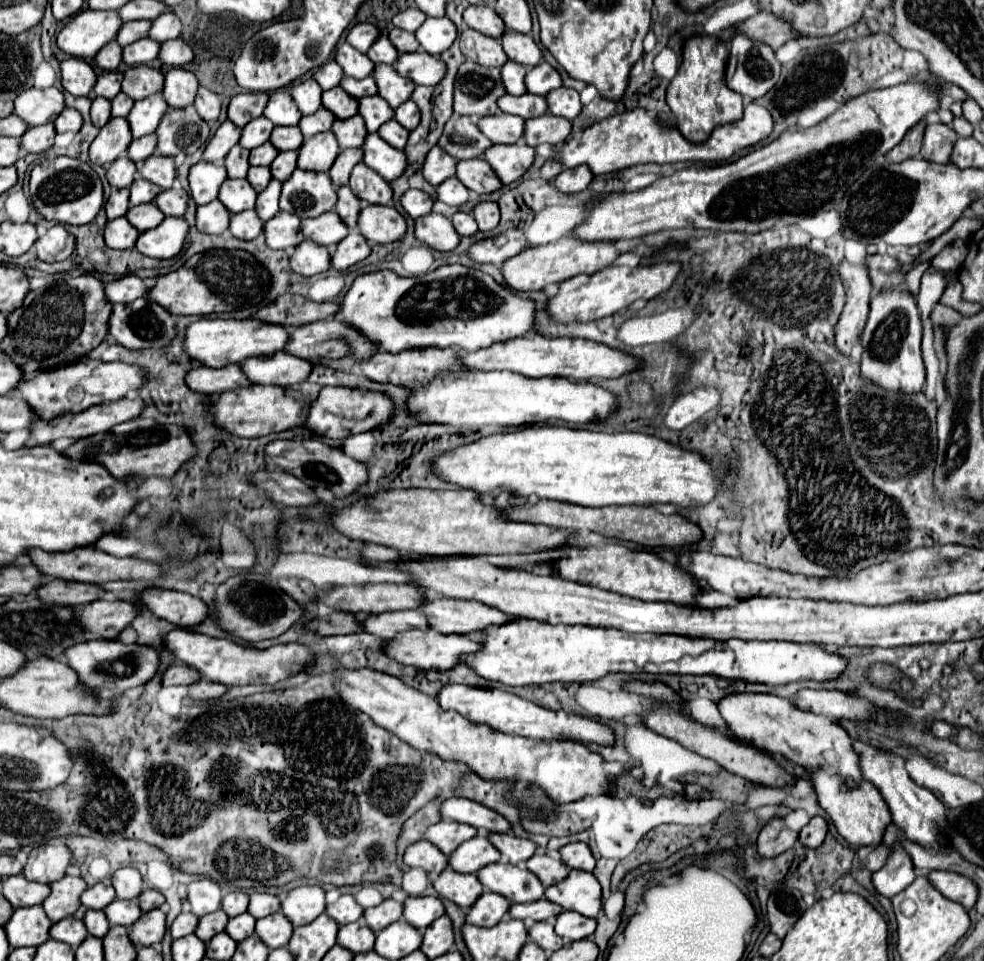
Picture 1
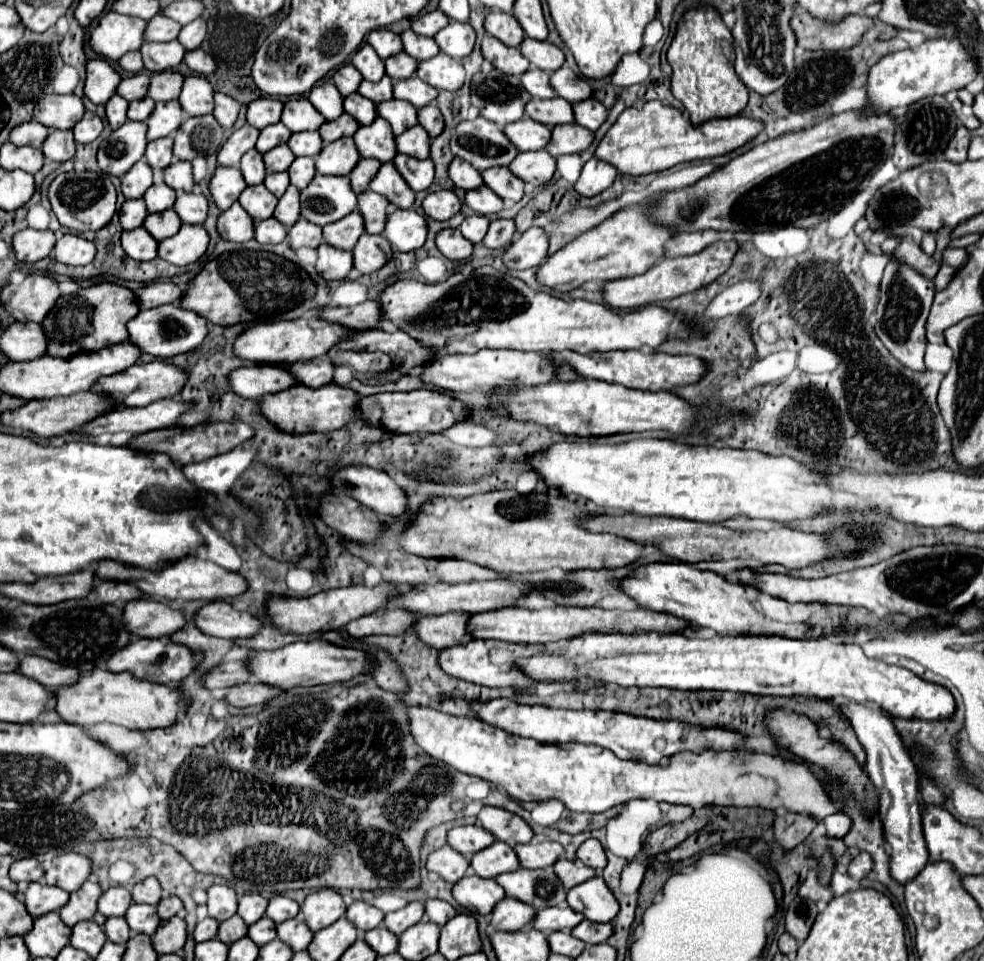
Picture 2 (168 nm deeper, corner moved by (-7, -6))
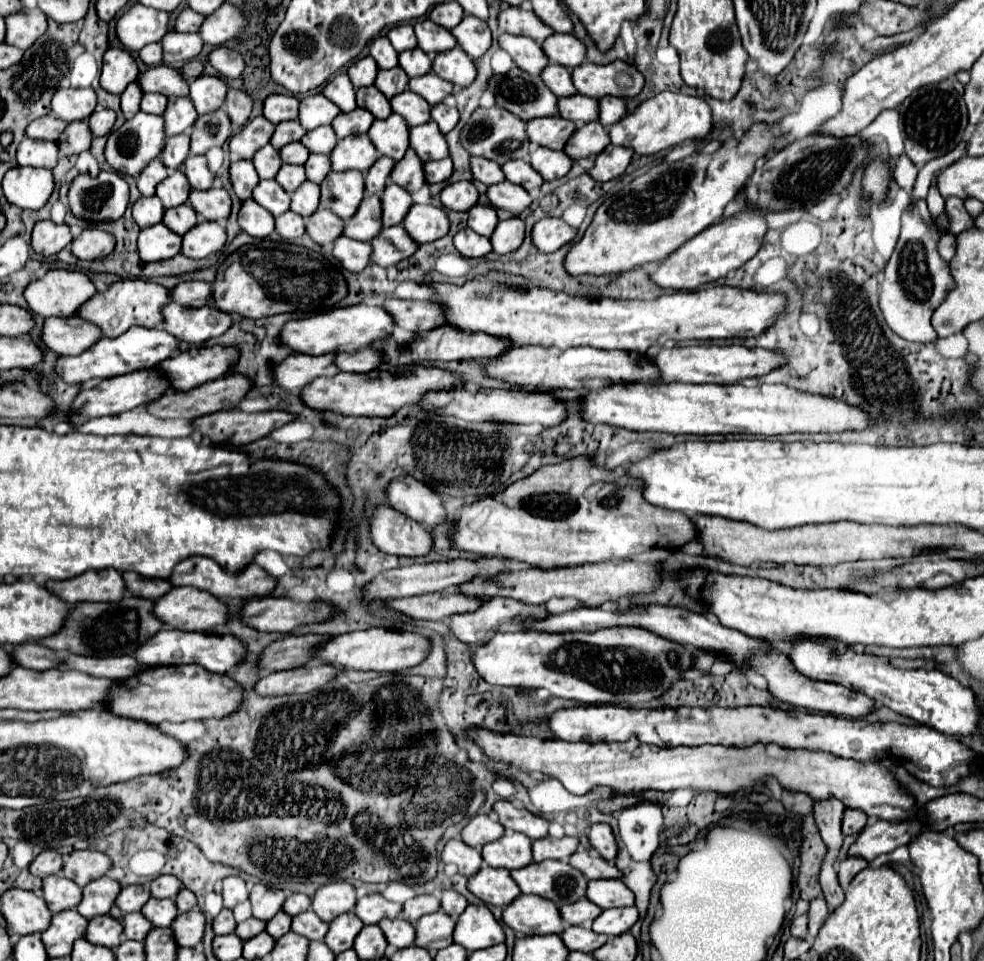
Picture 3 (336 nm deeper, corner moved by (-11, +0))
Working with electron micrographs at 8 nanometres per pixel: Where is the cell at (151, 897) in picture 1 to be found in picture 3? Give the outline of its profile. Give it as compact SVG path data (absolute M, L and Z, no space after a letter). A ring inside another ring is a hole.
M181 889L179 891L179 895L175 897L175 903L177 903L177 907L179 907L179 911L183 913L183 911L189 911L189 909L193 909L193 907L197 907L197 897L195 897L195 893L193 891L189 891L189 889Z

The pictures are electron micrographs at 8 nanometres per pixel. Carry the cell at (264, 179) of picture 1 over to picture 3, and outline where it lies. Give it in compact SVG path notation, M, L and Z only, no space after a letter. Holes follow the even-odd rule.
M283 165L279 175L275 177L275 181L287 191L287 193L293 193L299 185L303 185L307 181L307 175L305 175L305 167L299 167L299 165Z

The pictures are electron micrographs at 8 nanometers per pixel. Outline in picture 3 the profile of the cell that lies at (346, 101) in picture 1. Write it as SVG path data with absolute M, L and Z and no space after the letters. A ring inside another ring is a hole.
M373 85L357 91L357 105L363 109L369 109L377 119L387 119L393 113L389 99L383 97L383 93Z

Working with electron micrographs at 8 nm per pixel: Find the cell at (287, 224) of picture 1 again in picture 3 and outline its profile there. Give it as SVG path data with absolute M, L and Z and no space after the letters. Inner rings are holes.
M319 209L305 221L307 221L307 235L319 245L333 243L337 237L343 235L345 229L345 221L329 209Z

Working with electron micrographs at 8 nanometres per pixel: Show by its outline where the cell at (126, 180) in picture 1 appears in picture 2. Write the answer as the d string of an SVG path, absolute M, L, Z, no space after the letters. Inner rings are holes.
M137 161L123 177L121 177L121 191L125 199L137 199L143 197L143 193L153 185L151 167L145 165L145 161Z

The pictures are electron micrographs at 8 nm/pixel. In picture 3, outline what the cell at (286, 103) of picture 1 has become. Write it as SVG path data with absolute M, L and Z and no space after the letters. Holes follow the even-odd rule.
M315 93L301 99L299 123L305 131L313 131L321 125L329 125L339 113L341 109L333 101L329 101L323 93Z

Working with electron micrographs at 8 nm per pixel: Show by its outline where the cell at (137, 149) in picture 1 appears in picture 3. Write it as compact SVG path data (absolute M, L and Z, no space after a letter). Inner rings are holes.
M185 133L169 137L167 147L163 149L163 155L161 155L165 167L179 169L185 163L185 159L189 157L189 145L191 145L191 139Z

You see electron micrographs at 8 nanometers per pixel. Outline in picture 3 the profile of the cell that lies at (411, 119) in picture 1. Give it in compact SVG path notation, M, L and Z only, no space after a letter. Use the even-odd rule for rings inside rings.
M439 103L431 109L431 117L433 121L439 125L441 133L447 135L457 123L459 123L459 111L455 105L445 105L445 103Z

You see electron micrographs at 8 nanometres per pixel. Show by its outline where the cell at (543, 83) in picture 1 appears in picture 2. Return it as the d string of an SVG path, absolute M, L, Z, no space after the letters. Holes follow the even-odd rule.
M561 67L551 75L551 87L559 97L563 97L569 103L583 101L593 95L593 89L589 87L587 79L575 75L569 67Z

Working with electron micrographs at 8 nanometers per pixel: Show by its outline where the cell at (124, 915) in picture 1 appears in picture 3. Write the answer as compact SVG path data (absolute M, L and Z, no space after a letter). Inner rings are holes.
M151 897L145 903L141 913L153 923L153 927L171 927L175 917L179 915L173 899L155 899L155 897Z

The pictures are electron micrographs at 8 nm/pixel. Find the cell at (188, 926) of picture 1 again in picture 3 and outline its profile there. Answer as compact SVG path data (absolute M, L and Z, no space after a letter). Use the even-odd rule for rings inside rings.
M223 909L213 921L215 935L229 935L229 933L235 931L235 927L237 927L237 921L235 921L231 909Z

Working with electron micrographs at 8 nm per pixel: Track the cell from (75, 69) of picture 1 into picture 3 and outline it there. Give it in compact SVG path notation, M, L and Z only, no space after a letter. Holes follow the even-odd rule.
M121 47L107 49L103 57L103 71L101 71L101 87L109 93L121 93L131 81L139 75L137 63L129 51Z

